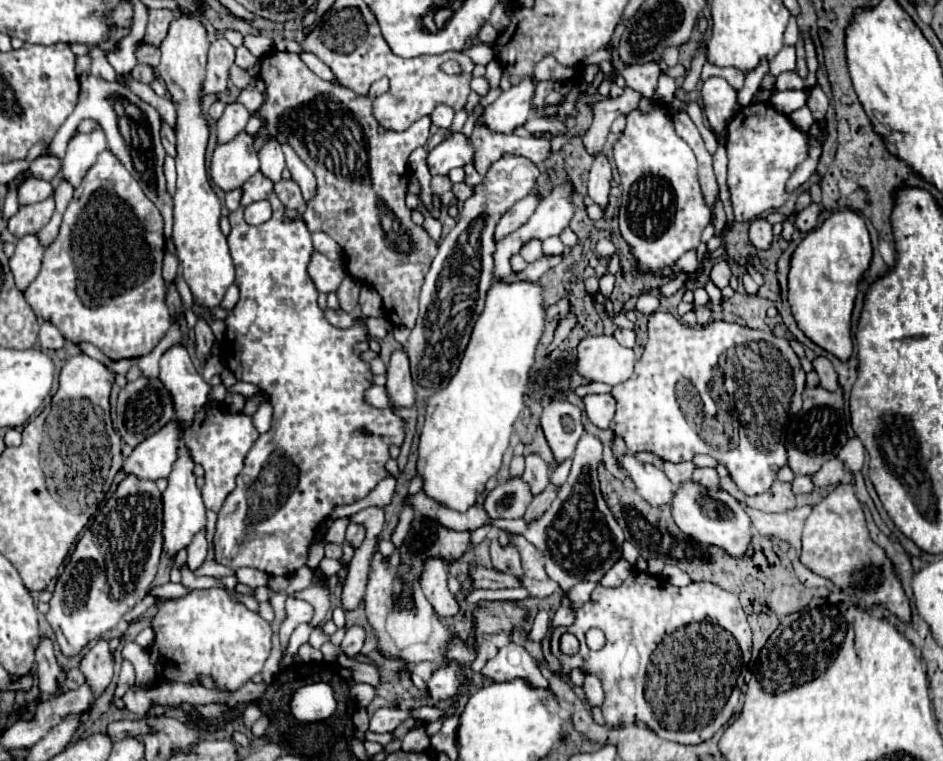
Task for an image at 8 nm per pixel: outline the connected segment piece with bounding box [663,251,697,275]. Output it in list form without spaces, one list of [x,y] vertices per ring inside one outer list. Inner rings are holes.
[[[687,251],[675,265],[663,269],[663,273],[667,275],[669,271],[689,271],[689,273],[697,271],[697,255],[695,255],[695,257],[693,257],[693,255],[695,255],[695,251]]]

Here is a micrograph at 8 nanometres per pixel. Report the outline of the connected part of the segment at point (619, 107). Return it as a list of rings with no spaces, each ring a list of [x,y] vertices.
[[[625,87],[623,95],[617,99],[607,97],[607,99],[599,99],[599,101],[591,103],[593,123],[589,127],[589,135],[585,135],[585,139],[583,139],[589,153],[599,153],[603,149],[603,143],[611,131],[611,123],[619,115],[627,115],[629,111],[633,111],[639,105],[641,97],[643,97],[641,93]]]

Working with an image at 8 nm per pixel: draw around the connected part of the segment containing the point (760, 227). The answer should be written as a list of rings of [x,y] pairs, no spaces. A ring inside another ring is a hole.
[[[757,217],[751,221],[749,227],[749,239],[757,249],[767,249],[773,241],[773,233],[771,233],[771,223],[767,223],[763,217]]]

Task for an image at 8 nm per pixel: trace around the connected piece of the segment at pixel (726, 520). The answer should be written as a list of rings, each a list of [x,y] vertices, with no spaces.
[[[689,479],[689,481],[681,483],[671,499],[673,519],[675,519],[677,527],[685,535],[693,537],[695,541],[717,545],[717,547],[723,547],[733,557],[743,557],[743,553],[747,551],[747,545],[751,541],[751,529],[749,529],[751,521],[739,501],[733,501],[733,497],[729,497],[729,501],[727,501],[727,499],[721,499],[721,495],[717,495],[717,497],[713,497],[713,495],[715,493],[711,493],[697,481]]]

